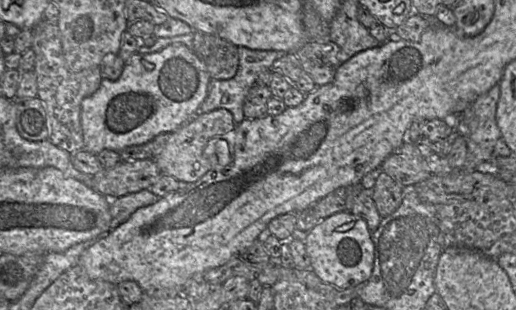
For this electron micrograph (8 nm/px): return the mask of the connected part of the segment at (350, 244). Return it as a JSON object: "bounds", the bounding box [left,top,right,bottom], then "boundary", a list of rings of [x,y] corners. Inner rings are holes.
{"bounds":[304,212,374,289],"boundary":[[[339,212],[313,227],[304,240],[310,269],[324,283],[347,289],[366,283],[374,264],[374,244],[366,222],[350,212]]]}

